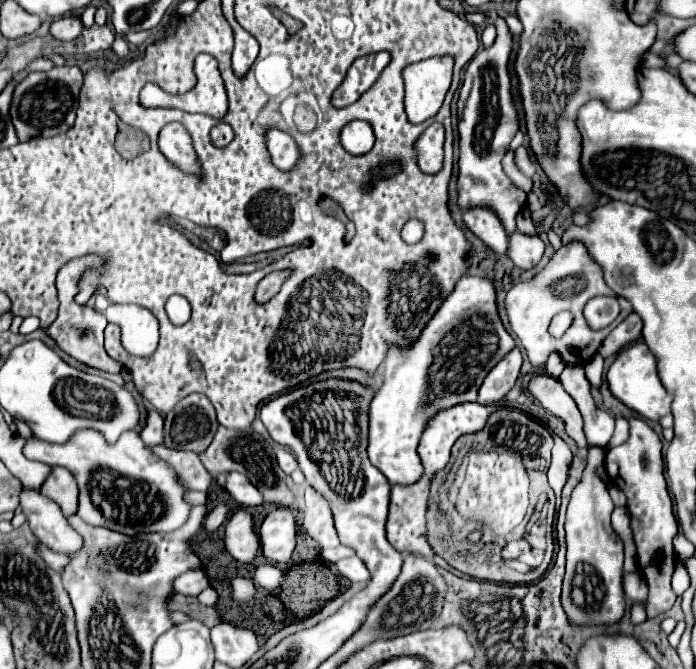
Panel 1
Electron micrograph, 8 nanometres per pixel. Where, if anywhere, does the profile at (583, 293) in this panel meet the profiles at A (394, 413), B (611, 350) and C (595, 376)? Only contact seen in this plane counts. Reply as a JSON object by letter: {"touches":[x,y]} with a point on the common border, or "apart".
{"A":{"touches":[515,338]},"B":{"touches":[612,330]},"C":{"touches":[590,360]}}

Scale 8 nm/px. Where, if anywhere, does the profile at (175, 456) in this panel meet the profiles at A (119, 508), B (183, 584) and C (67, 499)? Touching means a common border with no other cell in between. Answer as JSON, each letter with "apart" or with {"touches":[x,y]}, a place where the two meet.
{"A":{"touches":[169,466]},"B":"apart","C":"apart"}

